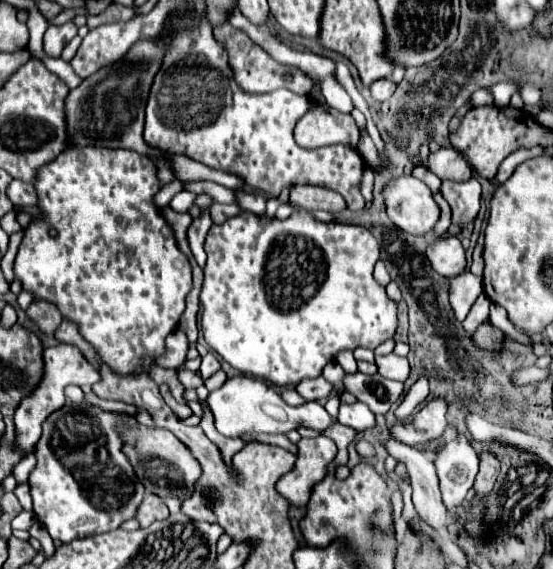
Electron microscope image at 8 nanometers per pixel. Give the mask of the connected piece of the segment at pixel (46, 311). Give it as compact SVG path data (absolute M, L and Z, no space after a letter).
M36 301L34 305L30 305L26 309L26 315L30 319L34 319L36 327L46 335L54 335L54 331L58 329L58 323L62 323L58 309L50 303L44 303L44 301Z

